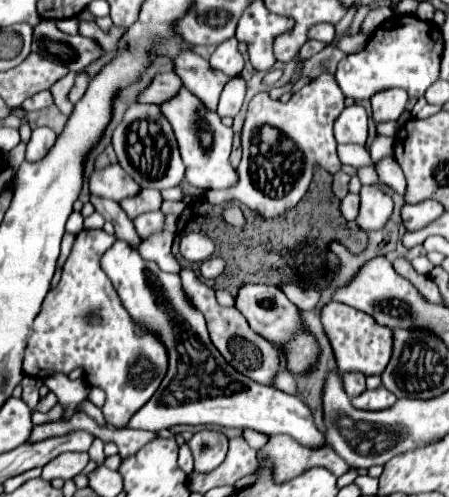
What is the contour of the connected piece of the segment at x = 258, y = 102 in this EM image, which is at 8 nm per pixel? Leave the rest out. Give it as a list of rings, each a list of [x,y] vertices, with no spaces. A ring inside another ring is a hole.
[[[322,73],[318,79],[310,81],[308,85],[304,85],[298,93],[294,93],[290,97],[290,101],[282,103],[282,101],[272,101],[268,97],[268,93],[258,93],[254,95],[254,99],[248,103],[248,113],[246,113],[246,121],[240,133],[240,141],[242,141],[242,161],[236,169],[238,173],[238,181],[236,185],[228,187],[228,189],[218,189],[218,191],[208,191],[206,197],[210,203],[220,205],[220,203],[228,203],[232,199],[240,201],[242,205],[246,205],[248,209],[260,213],[262,217],[276,217],[284,211],[290,211],[298,205],[298,201],[304,197],[304,193],[308,191],[308,185],[312,181],[312,167],[320,165],[330,173],[340,171],[340,159],[336,155],[336,139],[332,135],[332,125],[338,117],[338,113],[344,109],[344,95],[340,91],[340,87],[334,81],[334,75]],[[262,127],[272,127],[272,135],[280,135],[280,143],[278,143],[278,155],[274,155],[270,161],[268,159],[268,139],[262,133]],[[256,141],[262,143],[262,147],[256,147]]]

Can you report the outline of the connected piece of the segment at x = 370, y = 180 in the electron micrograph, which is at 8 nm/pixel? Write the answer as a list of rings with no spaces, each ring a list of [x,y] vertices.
[[[362,166],[358,168],[358,177],[362,184],[372,185],[378,183],[379,179],[375,170],[371,166]]]

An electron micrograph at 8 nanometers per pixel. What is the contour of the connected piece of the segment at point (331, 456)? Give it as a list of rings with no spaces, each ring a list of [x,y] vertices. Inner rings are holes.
[[[272,435],[258,455],[266,455],[266,459],[270,457],[274,461],[276,481],[290,481],[310,467],[326,467],[338,477],[350,469],[330,445],[304,447],[290,435]]]

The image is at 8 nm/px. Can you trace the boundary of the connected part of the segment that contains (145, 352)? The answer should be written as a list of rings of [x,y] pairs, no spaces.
[[[82,229],[76,235],[62,277],[58,285],[48,291],[34,321],[34,331],[24,351],[24,373],[36,377],[36,369],[40,369],[44,375],[68,375],[82,367],[88,387],[100,387],[106,393],[102,407],[106,423],[124,427],[160,387],[168,371],[168,353],[152,333],[144,333],[140,325],[132,329],[132,317],[100,269],[100,255],[114,239],[114,235],[102,229]]]

